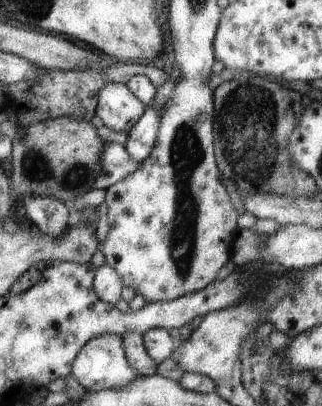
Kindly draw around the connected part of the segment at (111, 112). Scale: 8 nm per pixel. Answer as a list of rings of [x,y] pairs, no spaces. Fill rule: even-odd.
[[[107,82],[99,92],[97,114],[105,127],[113,131],[128,133],[145,113],[143,101],[125,84]]]

